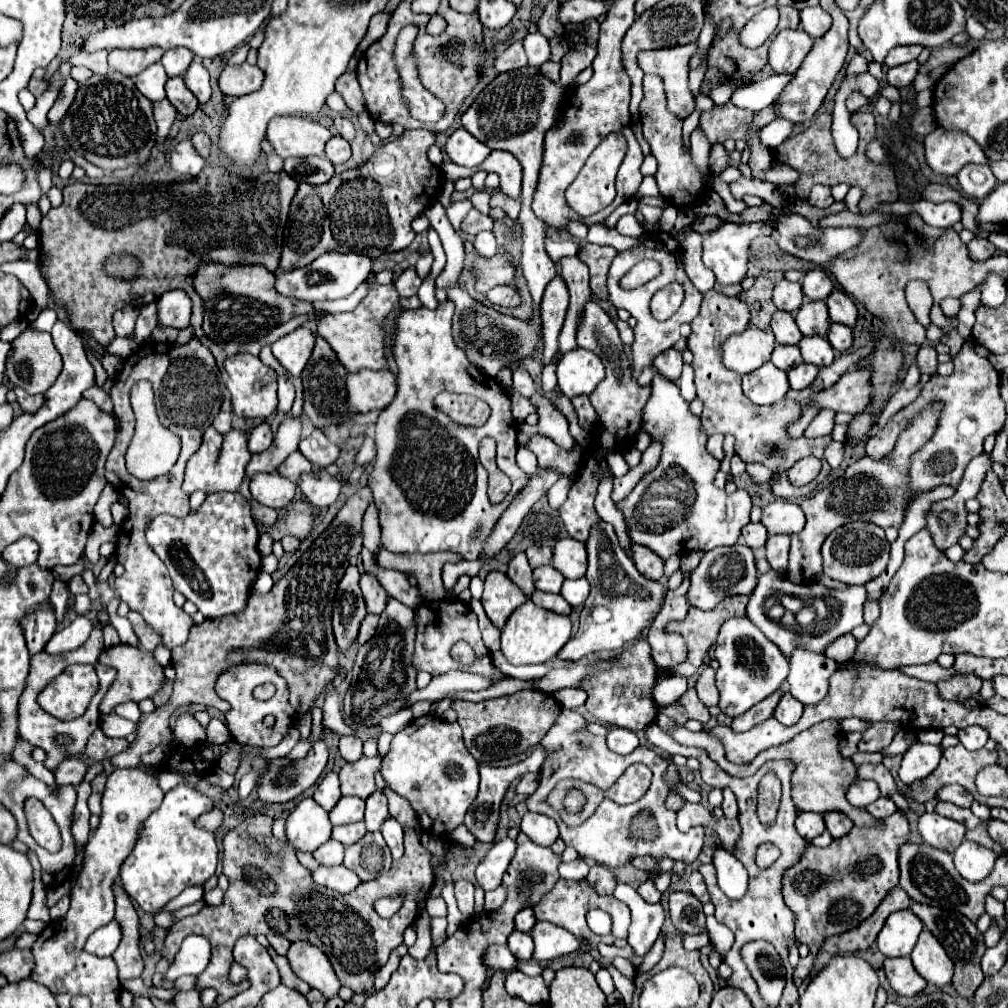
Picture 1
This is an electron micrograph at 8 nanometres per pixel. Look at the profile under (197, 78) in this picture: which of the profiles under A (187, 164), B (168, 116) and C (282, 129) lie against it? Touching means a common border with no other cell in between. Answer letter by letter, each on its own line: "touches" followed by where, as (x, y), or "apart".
A: apart
B: apart
C: apart

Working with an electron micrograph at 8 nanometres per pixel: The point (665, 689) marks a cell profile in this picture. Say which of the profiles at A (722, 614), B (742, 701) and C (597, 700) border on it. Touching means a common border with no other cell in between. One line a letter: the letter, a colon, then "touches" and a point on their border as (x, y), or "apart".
A: touches (677, 675)
B: apart
C: touches (651, 692)

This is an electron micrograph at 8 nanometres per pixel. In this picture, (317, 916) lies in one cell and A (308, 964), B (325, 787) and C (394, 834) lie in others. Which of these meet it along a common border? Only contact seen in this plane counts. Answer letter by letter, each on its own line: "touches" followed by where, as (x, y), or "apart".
A: touches (324, 954)
B: apart
C: touches (403, 845)

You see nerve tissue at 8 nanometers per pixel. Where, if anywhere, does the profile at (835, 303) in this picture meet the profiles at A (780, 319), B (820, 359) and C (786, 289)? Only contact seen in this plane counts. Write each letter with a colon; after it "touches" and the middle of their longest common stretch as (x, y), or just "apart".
A: apart
B: apart
C: apart

